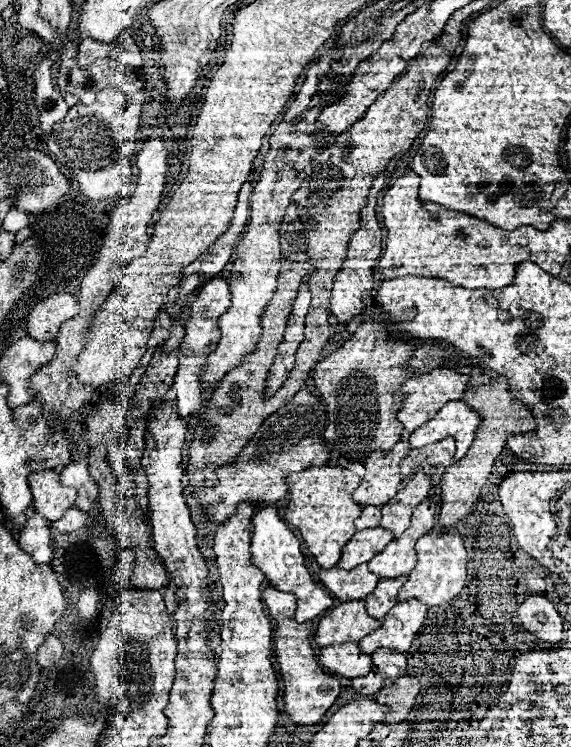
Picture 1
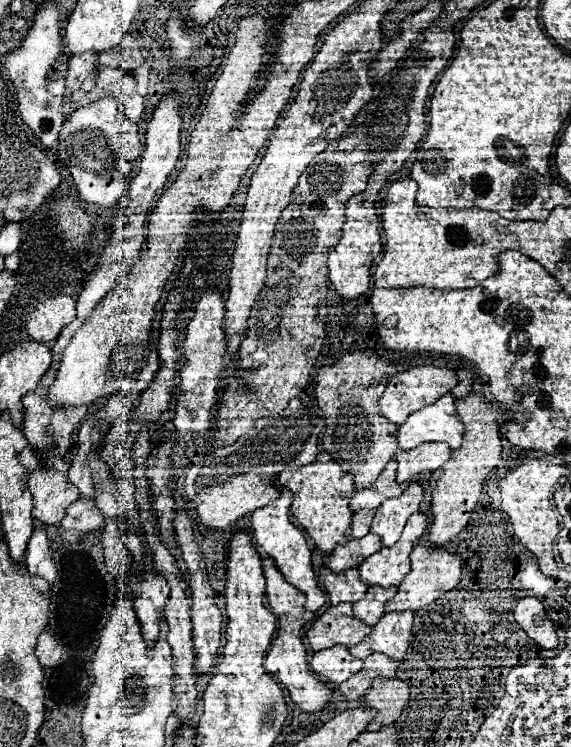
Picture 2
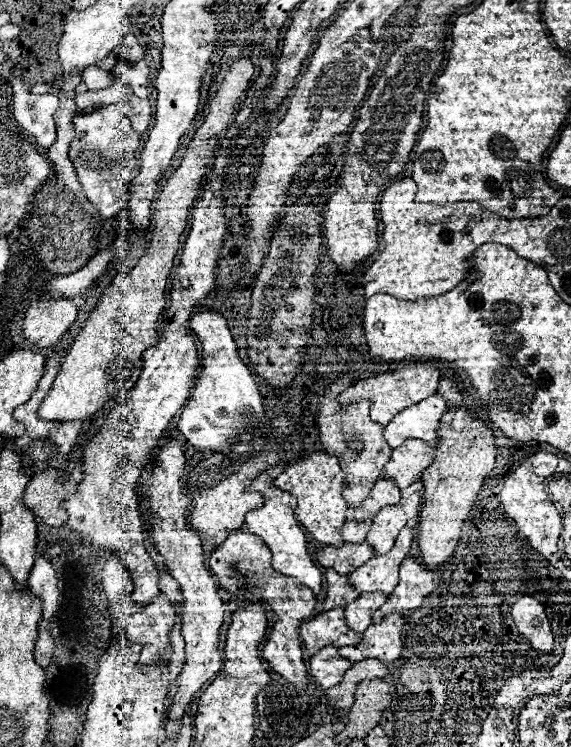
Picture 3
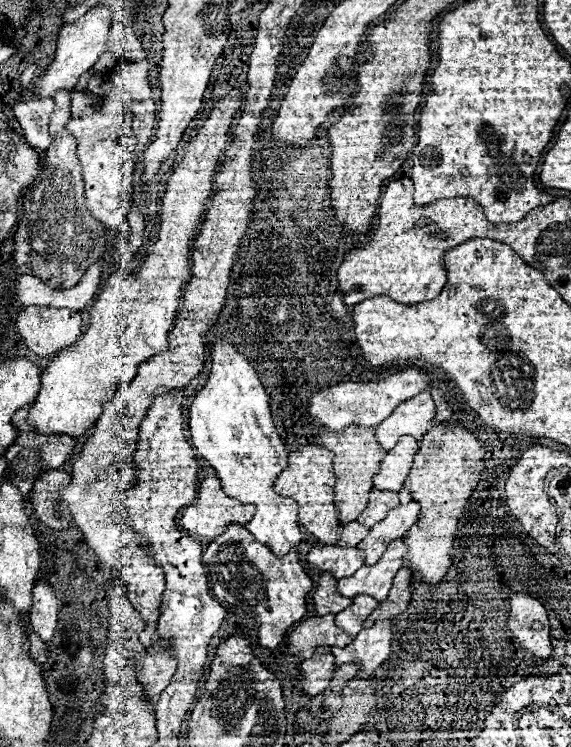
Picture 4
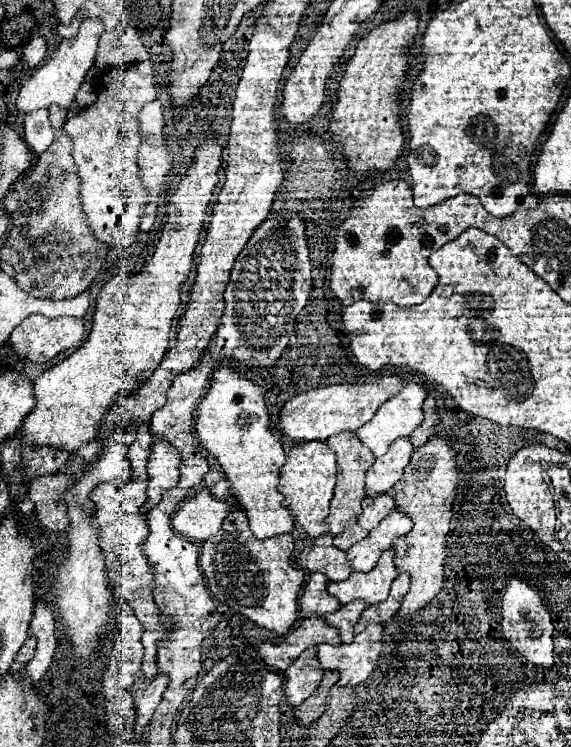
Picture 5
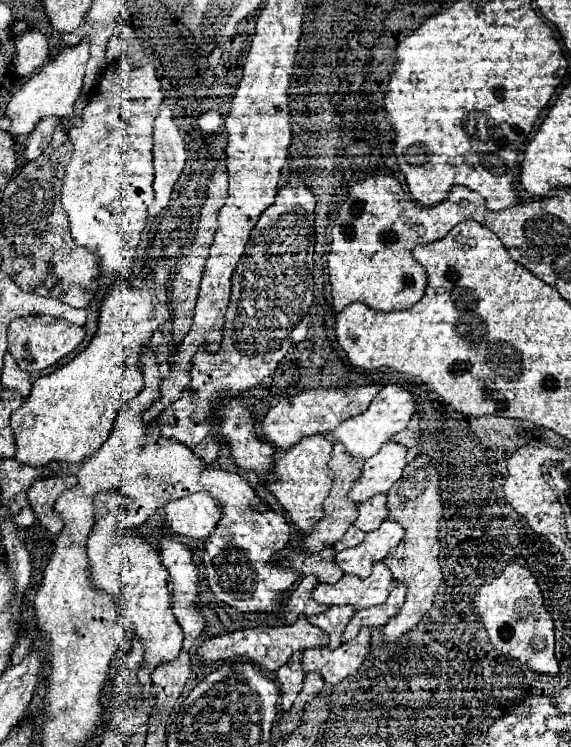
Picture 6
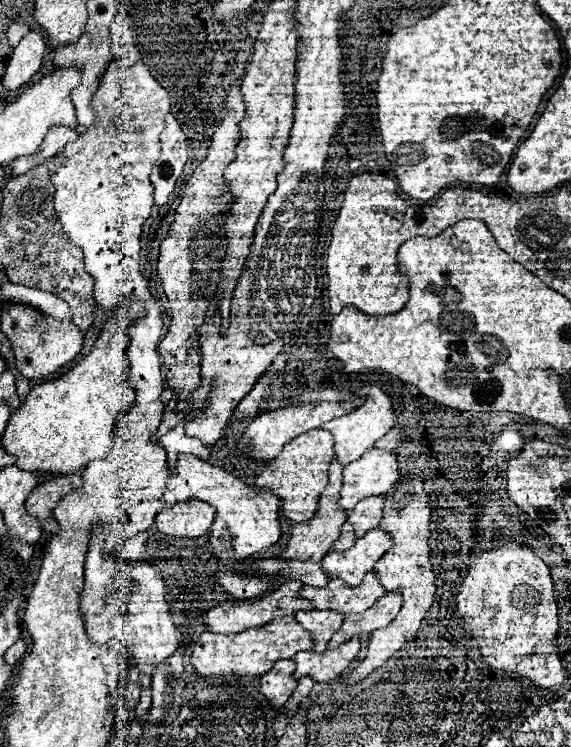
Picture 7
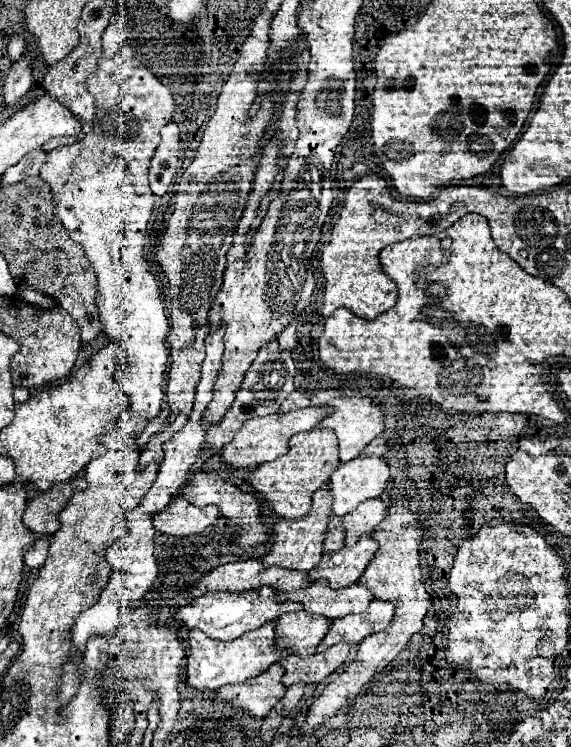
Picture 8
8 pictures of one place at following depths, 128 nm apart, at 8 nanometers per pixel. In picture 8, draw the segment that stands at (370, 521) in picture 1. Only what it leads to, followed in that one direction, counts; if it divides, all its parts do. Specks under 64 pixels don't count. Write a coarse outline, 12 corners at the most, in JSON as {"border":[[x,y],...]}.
{"border":[[332,516],[326,530],[324,550],[344,548],[344,528],[338,516]]}

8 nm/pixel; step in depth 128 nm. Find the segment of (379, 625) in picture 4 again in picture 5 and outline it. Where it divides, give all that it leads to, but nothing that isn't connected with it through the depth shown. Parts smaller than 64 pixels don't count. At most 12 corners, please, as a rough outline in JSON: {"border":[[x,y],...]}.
{"border":[[370,624],[350,644],[318,644],[336,686],[354,686],[374,670],[382,624]]}

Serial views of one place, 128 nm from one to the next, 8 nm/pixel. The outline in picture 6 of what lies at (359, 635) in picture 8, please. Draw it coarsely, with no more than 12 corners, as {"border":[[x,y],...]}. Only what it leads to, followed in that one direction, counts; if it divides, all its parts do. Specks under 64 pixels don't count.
{"border":[[396,584],[382,606],[358,610],[350,618],[342,642],[362,626],[383,626],[398,614],[406,586]]}

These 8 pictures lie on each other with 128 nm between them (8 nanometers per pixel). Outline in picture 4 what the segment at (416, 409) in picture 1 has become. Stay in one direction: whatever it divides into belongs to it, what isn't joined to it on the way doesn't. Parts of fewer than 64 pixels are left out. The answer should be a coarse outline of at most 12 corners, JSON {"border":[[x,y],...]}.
{"border":[[417,367],[340,382],[308,400],[308,424],[376,426],[424,392]]}

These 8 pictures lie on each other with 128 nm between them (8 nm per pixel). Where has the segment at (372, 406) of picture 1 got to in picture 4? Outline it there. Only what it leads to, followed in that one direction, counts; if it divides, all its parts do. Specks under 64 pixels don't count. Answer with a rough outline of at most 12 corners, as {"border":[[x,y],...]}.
{"border":[[372,428],[324,432],[340,524],[366,508],[386,450]]}

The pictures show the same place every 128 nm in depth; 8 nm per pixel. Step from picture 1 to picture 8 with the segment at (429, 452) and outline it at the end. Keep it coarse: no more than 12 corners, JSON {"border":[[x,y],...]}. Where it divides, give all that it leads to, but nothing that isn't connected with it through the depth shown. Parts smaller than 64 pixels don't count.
{"border":[[380,456],[354,458],[330,480],[334,516],[380,498],[390,478]]}

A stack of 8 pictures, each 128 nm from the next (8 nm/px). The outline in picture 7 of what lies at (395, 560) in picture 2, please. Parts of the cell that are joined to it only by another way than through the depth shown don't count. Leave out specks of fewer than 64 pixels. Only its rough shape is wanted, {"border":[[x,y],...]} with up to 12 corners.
{"border":[[374,572],[358,586],[334,578],[298,596],[316,610],[368,610],[386,590]]}

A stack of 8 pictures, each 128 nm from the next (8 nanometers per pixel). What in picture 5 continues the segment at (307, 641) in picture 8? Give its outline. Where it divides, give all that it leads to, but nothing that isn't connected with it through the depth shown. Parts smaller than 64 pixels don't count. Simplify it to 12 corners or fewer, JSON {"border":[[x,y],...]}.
{"border":[[348,602],[324,620],[340,630],[342,642],[352,642],[354,624],[366,602]]}

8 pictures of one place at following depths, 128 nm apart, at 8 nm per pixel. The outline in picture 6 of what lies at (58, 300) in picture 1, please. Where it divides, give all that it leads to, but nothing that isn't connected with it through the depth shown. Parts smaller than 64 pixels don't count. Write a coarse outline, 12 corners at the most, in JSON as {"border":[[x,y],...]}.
{"border":[[50,316],[10,322],[8,352],[24,372],[68,356],[84,328]]}

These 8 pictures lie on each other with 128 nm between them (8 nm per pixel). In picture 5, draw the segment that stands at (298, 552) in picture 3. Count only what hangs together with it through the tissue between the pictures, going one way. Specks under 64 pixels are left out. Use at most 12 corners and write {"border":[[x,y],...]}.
{"border":[[222,362],[196,430],[258,538],[288,534],[260,388]]}

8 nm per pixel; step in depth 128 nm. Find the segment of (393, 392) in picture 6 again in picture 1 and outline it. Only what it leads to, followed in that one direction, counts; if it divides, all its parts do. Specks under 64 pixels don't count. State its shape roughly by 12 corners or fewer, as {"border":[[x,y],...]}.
{"border":[[448,402],[408,434],[412,448],[456,438],[460,460],[474,440],[474,410]]}

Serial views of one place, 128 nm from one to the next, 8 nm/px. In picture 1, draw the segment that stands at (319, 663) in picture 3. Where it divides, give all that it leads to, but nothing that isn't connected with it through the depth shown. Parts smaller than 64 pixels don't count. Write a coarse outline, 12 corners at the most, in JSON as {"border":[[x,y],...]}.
{"border":[[354,642],[324,646],[320,666],[330,674],[358,678],[372,658]]}

